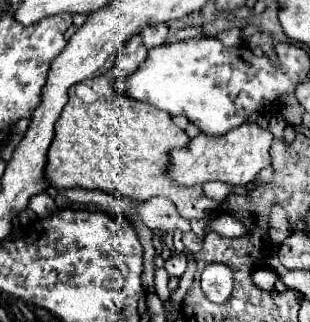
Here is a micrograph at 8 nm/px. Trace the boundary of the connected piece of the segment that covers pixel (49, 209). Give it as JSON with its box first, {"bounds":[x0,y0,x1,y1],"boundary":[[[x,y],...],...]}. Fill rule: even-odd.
{"bounds":[30,193,58,217],"boundary":[[[40,193],[40,195],[34,195],[30,199],[30,209],[38,215],[38,217],[48,217],[48,215],[54,215],[58,211],[54,199],[46,193]]]}

